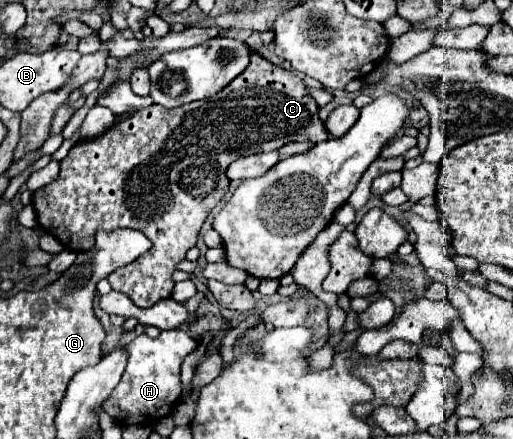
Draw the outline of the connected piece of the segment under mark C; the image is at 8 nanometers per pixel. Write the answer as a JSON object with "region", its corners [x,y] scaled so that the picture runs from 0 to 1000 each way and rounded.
{"region":[[[495,118],[483,159],[476,159],[468,178],[452,182],[429,214],[335,251],[320,251],[304,237],[273,246],[257,264],[230,273],[195,314],[144,333],[117,369],[117,401],[101,419],[70,433],[62,460],[74,510],[82,510],[94,533],[113,542],[125,565],[144,574],[175,569],[187,556],[187,533],[195,524],[218,528],[226,519],[257,519],[277,528],[296,551],[296,565],[261,597],[222,615],[211,629],[211,642],[222,661],[250,670],[265,697],[292,702],[308,683],[335,674],[335,624],[363,588],[366,565],[382,556],[402,492],[444,437],[448,410],[441,387],[456,364],[483,351],[542,342],[565,323],[604,319],[620,328],[639,314],[643,310],[632,292],[632,278],[620,269],[620,237],[604,219],[596,187],[573,164],[538,150],[511,128],[499,128]]]}

